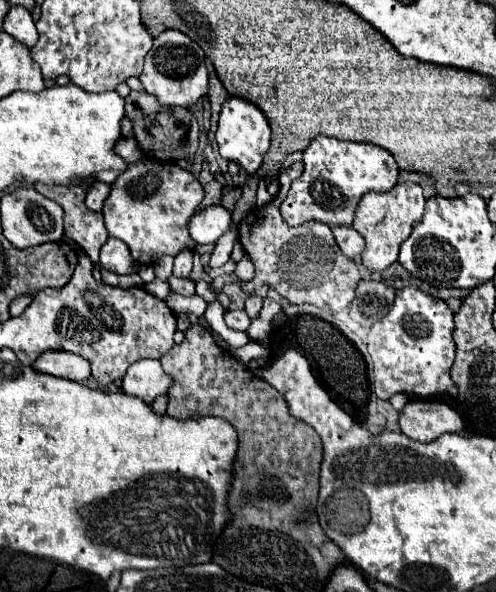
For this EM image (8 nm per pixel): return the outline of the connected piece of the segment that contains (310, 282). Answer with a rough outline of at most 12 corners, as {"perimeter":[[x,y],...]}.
{"perimeter":[[303,163],[239,223],[255,265],[241,283],[337,313],[361,277],[327,225],[289,227],[279,213]]}

